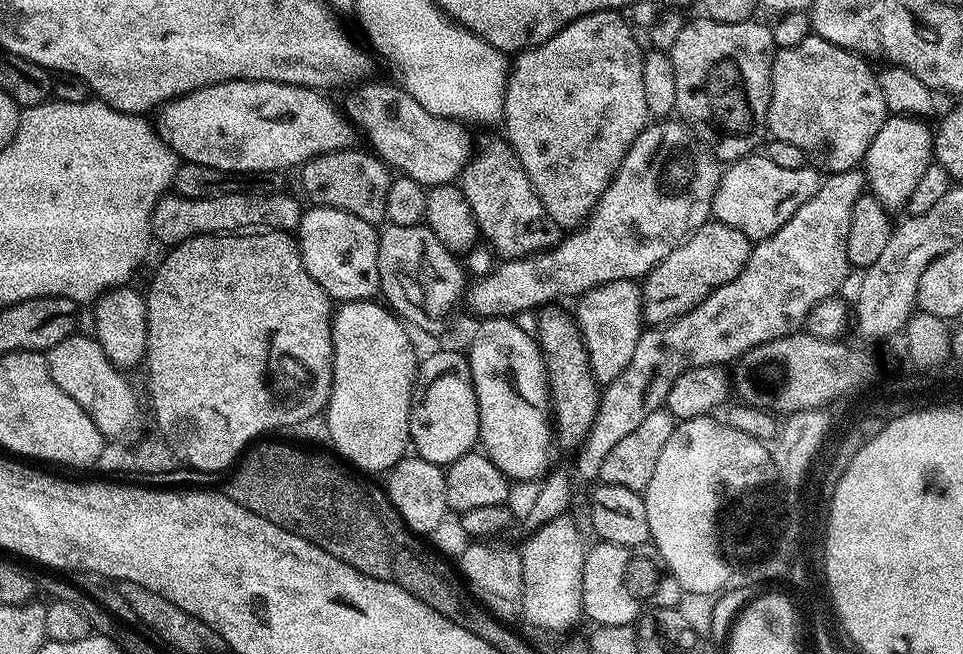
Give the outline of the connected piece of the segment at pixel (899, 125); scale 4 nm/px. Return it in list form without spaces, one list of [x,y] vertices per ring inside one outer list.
[[[889,115],[884,121],[882,130],[878,130],[874,142],[870,142],[870,150],[864,156],[862,171],[867,187],[871,195],[877,196],[889,210],[903,209],[907,205],[910,193],[922,178],[926,166],[934,162],[932,155],[934,132],[931,127],[927,128],[924,122],[916,116]]]

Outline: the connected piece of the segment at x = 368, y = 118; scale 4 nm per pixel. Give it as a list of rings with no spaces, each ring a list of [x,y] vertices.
[[[392,84],[358,85],[345,98],[343,115],[356,128],[360,127],[361,134],[368,139],[367,147],[389,169],[414,178],[414,182],[425,186],[453,183],[474,151],[474,140],[468,137],[464,129],[467,127],[455,119],[430,114],[418,106],[418,102],[414,102],[404,88]]]

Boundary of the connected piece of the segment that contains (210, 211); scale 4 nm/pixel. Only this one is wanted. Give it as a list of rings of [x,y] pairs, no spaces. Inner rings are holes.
[[[287,191],[256,195],[252,192],[226,193],[218,197],[189,200],[177,194],[160,197],[152,211],[152,234],[157,241],[175,246],[191,236],[240,234],[245,230],[271,230],[295,233],[300,227],[302,207]]]

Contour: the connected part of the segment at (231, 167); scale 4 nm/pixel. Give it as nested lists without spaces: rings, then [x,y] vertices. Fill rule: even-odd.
[[[225,80],[218,84],[209,84],[207,88],[197,88],[194,92],[186,92],[177,96],[175,100],[169,100],[159,109],[160,124],[158,123],[158,135],[165,140],[168,147],[176,153],[181,161],[201,164],[202,166],[216,168],[222,172],[243,173],[258,171],[287,170],[291,164],[303,166],[308,160],[321,156],[323,152],[338,152],[341,148],[347,148],[353,143],[351,125],[341,116],[339,111],[332,109],[331,104],[323,100],[319,91],[305,88],[299,84],[280,84],[276,80]]]

